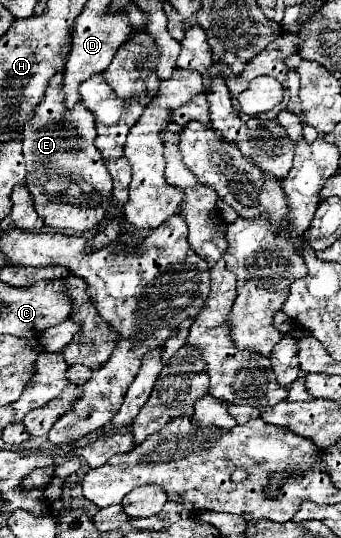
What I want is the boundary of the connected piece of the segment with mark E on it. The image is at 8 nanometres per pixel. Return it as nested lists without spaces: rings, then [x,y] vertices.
[[[59,71],[49,81],[45,97],[33,111],[33,117],[21,129],[27,161],[25,185],[47,227],[89,231],[107,219],[111,209],[111,177],[95,147],[95,137],[93,113],[81,101],[73,109],[65,107],[63,71]]]

